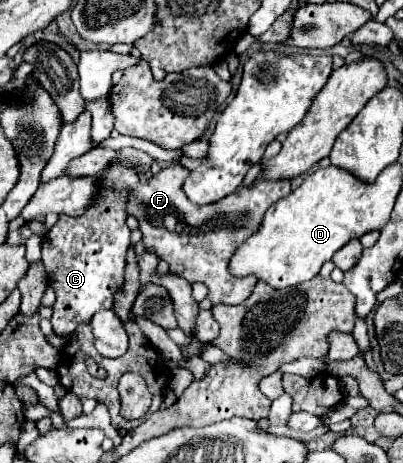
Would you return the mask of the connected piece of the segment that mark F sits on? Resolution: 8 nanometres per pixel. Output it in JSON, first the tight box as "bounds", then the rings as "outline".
{"bounds":[127,163,291,305],"outline":[[[175,163],[161,169],[147,183],[129,187],[127,191],[131,197],[127,201],[127,215],[139,221],[145,247],[155,247],[157,255],[169,263],[173,273],[185,277],[189,283],[207,285],[207,297],[213,305],[239,305],[251,295],[257,279],[233,279],[227,271],[229,257],[249,235],[253,235],[253,231],[257,231],[265,211],[291,193],[291,181],[255,181],[237,195],[227,195],[221,203],[197,207],[195,203],[189,203],[181,191],[181,179],[185,179],[185,175],[189,175],[189,171]]]}

